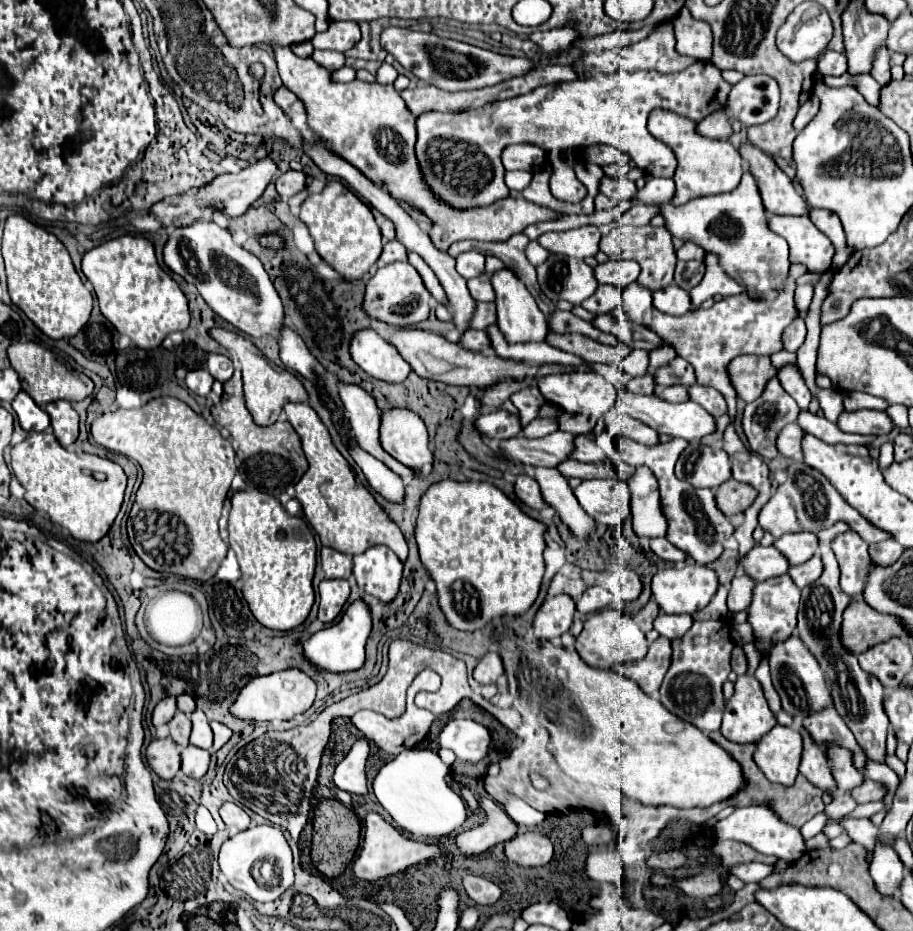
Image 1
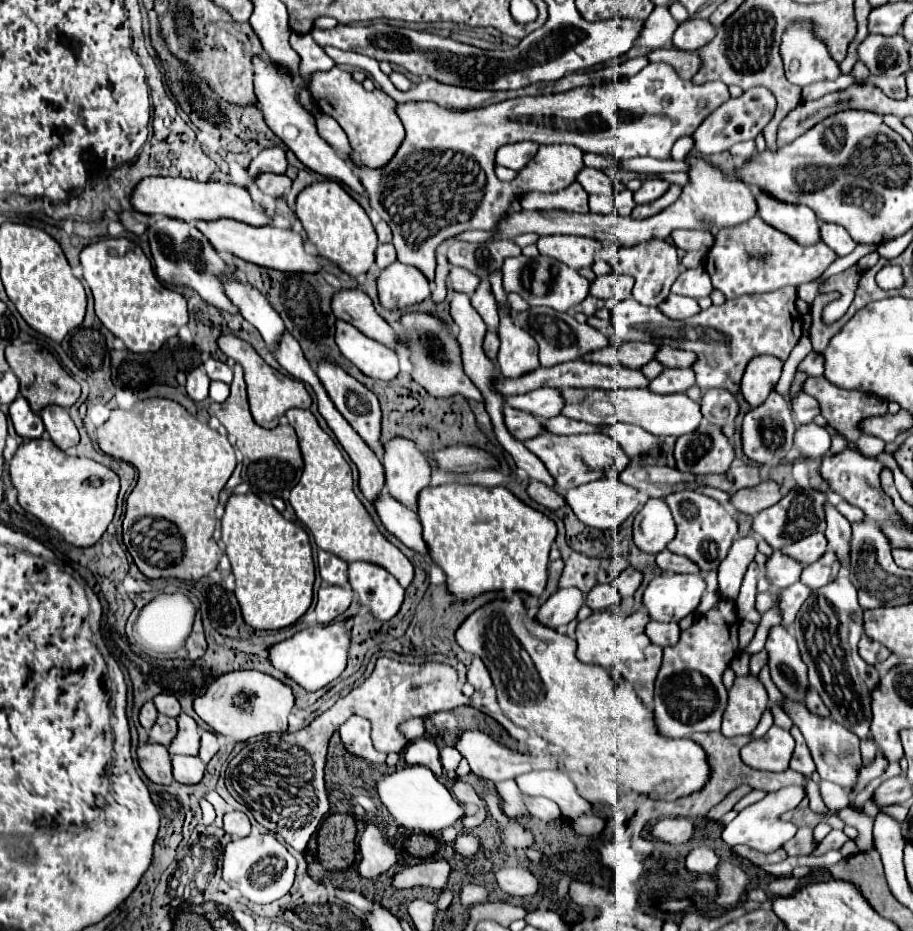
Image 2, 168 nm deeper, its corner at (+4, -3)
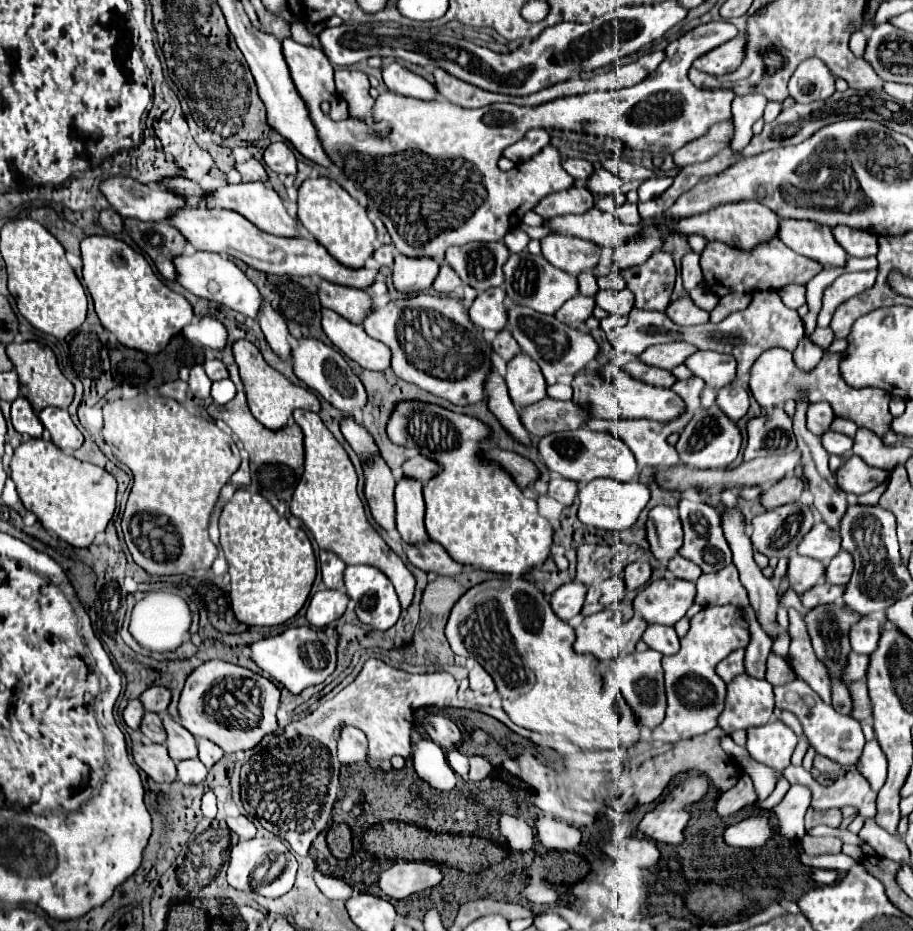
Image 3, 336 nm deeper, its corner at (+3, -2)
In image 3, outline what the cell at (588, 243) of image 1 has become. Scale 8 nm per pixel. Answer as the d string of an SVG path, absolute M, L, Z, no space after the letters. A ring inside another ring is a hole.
M561 233L543 237L541 249L543 249L543 257L553 267L557 267L565 273L571 273L571 275L593 271L595 265L599 263L599 255L601 255L599 245L579 239L579 237L561 235Z

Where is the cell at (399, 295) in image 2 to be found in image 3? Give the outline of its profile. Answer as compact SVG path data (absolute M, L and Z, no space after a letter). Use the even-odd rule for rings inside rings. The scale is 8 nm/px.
M395 255L393 265L393 283L397 291L401 293L413 293L413 291L425 291L433 285L439 271L439 263L433 257L405 257Z

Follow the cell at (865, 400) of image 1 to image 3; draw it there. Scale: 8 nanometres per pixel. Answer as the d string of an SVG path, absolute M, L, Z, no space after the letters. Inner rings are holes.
M769 349L765 351L755 365L751 367L751 379L749 379L749 389L753 393L753 397L757 399L757 403L763 409L775 409L775 407L783 407L783 403L787 399L801 399L803 395L811 397L809 403L819 403L819 401L827 401L831 403L833 411L837 417L843 419L851 419L857 423L857 427L865 427L875 431L877 435L885 435L891 429L891 413L889 413L889 399L891 395L883 389L877 387L861 387L861 389L853 389L851 385L845 383L845 379L841 377L839 371L839 363L841 359L845 359L845 353L829 353L825 351L823 359L819 361L819 365L811 371L801 371L795 361L793 361L793 353L785 351L785 349Z

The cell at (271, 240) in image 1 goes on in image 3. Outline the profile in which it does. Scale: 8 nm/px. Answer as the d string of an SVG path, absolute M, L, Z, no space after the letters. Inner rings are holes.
M181 207L175 213L169 215L169 225L179 229L181 235L187 239L189 245L193 245L197 251L213 251L229 257L237 257L245 261L247 265L261 269L263 273L279 273L279 275L301 275L301 277L321 277L325 281L333 281L337 285L347 285L355 289L367 289L375 283L377 269L361 267L361 269L349 269L345 265L339 265L337 259L333 259L323 245L317 241L307 239L289 239L289 237L275 237L265 231L257 231L253 223L249 223L243 215L233 213L229 209L209 209L209 207Z

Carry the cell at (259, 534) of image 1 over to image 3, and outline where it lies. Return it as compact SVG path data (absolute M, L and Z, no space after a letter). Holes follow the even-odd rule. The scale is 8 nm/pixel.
M239 487L233 495L233 499L223 507L219 515L219 531L221 531L221 547L229 563L229 575L231 575L231 607L237 617L237 621L245 625L281 625L287 619L291 619L307 601L311 585L317 575L317 563L313 555L311 541L307 539L303 529L293 529L285 517L281 517L271 503L259 495L259 489Z

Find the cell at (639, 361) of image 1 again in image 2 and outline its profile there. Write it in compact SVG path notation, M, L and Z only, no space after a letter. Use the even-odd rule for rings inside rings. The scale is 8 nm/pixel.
M650 360L648 364L644 364L644 366L640 368L640 372L642 372L648 380L654 380L662 370L664 370L664 366L662 366L660 362L656 362L656 360Z

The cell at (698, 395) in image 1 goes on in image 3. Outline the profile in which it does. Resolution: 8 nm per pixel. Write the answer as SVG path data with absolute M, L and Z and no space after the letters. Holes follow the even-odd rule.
M729 385L717 391L717 405L729 415L729 419L739 421L749 409L749 391L741 385Z

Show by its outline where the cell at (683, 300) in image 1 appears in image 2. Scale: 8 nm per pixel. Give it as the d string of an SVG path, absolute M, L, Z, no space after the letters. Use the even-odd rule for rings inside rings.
M670 294L664 302L658 304L658 308L662 314L666 314L668 318L674 318L674 320L684 320L684 318L700 312L700 306L696 300L692 300L688 296L678 296L678 294Z

